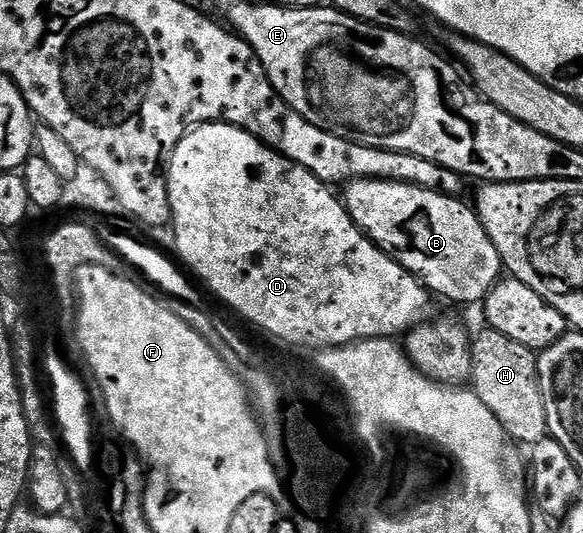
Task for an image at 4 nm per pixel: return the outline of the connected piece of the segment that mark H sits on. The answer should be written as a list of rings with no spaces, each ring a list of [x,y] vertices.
[[[484,329],[472,340],[472,377],[471,386],[476,396],[498,417],[509,436],[525,435],[529,441],[545,438],[548,435],[546,405],[540,392],[538,355],[518,341],[510,341],[506,333]]]

